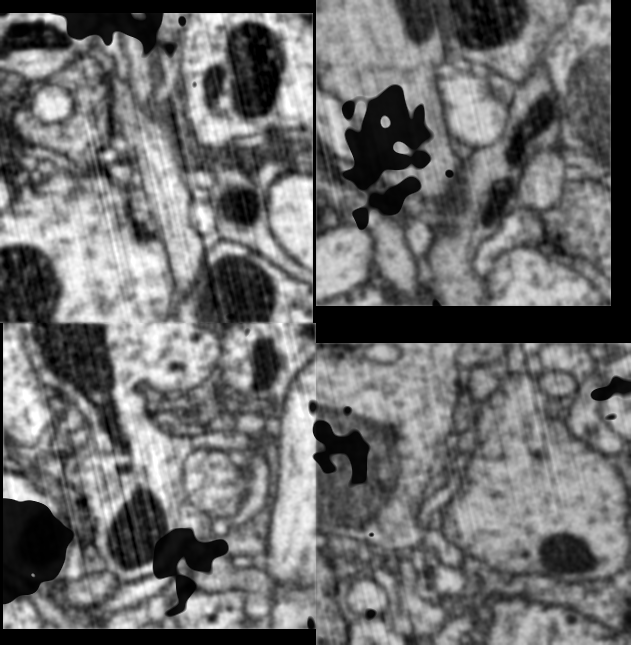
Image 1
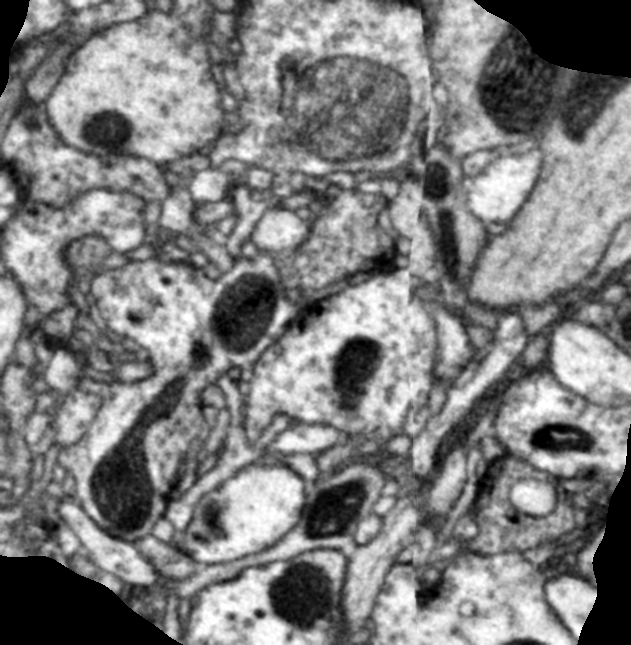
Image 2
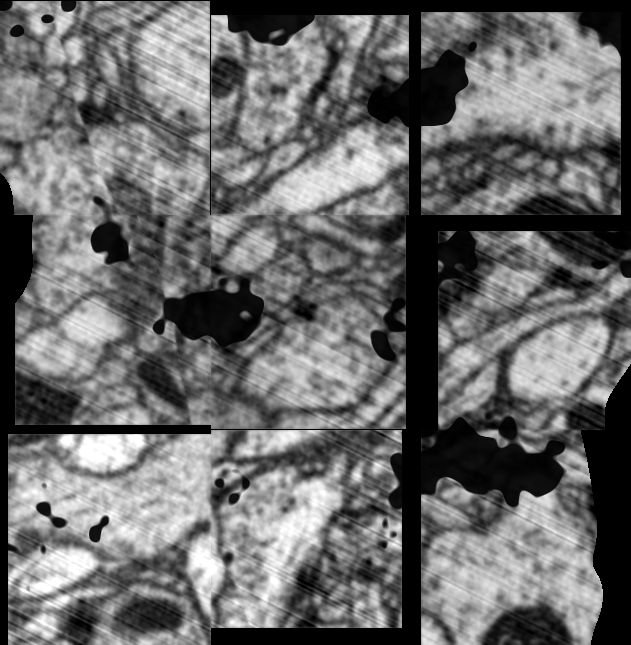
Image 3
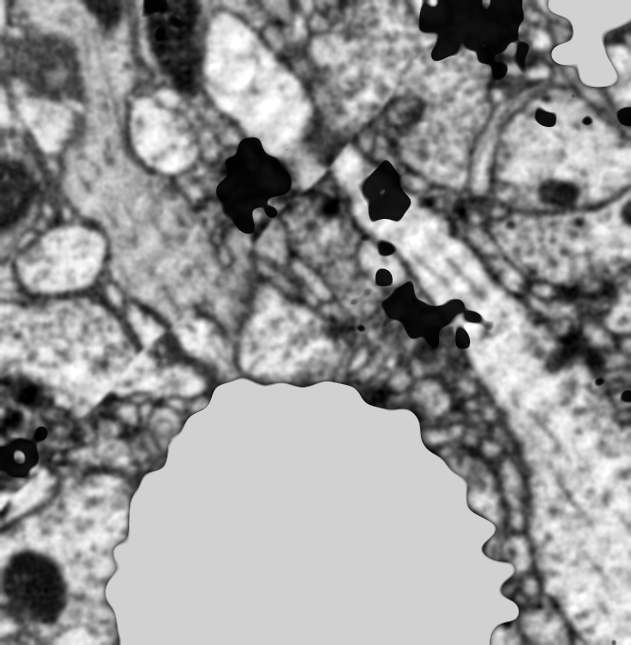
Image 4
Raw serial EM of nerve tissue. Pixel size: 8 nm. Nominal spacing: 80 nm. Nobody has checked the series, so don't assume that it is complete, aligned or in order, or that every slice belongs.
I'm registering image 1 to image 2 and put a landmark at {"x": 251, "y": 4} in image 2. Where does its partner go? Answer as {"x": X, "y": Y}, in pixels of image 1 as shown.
{"x": 457, "y": 392}

